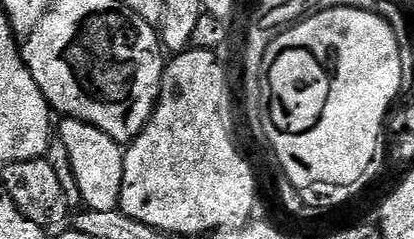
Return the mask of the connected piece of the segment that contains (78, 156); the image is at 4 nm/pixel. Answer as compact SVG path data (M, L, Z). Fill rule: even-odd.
M65 117L59 123L58 136L66 142L70 152L70 163L73 164L74 177L78 189L82 192L83 205L90 210L110 212L120 205L122 192L122 172L124 171L124 150L121 143L114 141L106 132L97 126L91 126L77 118Z

